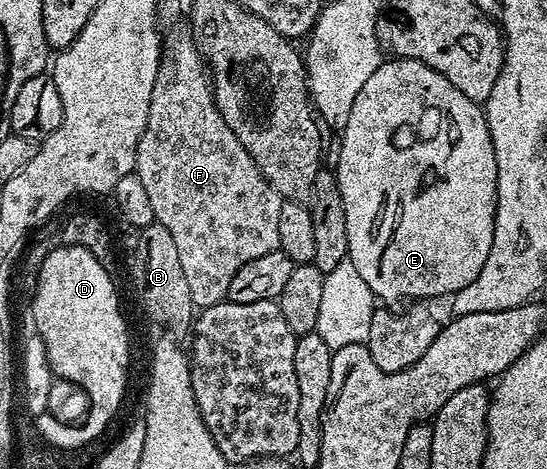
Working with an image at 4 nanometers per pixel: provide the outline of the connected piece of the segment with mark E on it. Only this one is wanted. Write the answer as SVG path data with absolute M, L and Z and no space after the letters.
M387 58L368 77L368 81L356 93L356 101L352 101L352 114L348 116L348 125L340 133L342 148L338 151L338 167L336 174L340 185L340 197L344 201L344 221L348 225L349 259L352 265L364 277L368 289L372 289L375 300L386 305L398 305L401 299L406 301L426 301L437 295L453 296L455 291L464 289L472 281L476 281L476 273L484 269L484 261L488 261L488 249L492 249L494 236L494 210L498 204L498 170L496 169L496 153L492 145L490 130L486 124L486 112L479 104L474 103L448 77L440 77L436 69L411 59Z

